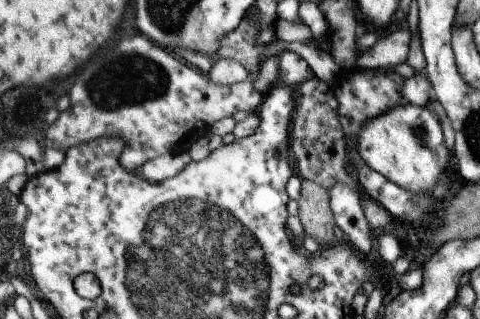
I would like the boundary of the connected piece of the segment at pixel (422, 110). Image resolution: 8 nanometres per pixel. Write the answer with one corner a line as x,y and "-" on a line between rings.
402,102
363,125
359,151
374,170
416,195
434,192
452,156
439,116
428,106

